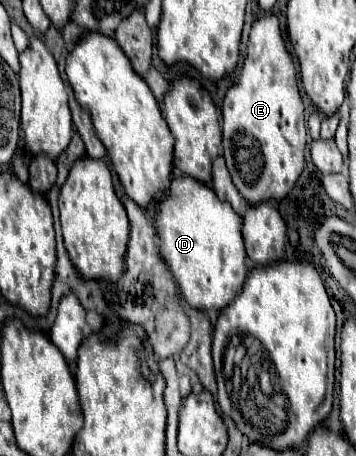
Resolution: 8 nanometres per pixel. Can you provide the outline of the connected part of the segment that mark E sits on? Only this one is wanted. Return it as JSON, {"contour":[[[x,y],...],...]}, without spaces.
{"contour":[[[262,16],[252,22],[250,42],[240,70],[240,78],[228,88],[222,102],[222,150],[224,150],[226,166],[232,174],[234,186],[246,198],[248,204],[258,204],[270,198],[282,200],[290,194],[290,190],[294,188],[294,184],[298,182],[306,166],[304,160],[306,138],[308,138],[308,128],[304,120],[304,104],[298,88],[294,58],[286,50],[278,16]]]}

